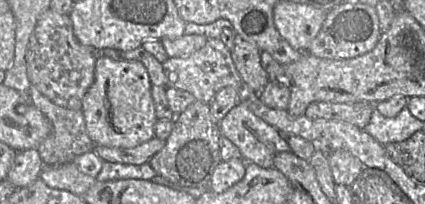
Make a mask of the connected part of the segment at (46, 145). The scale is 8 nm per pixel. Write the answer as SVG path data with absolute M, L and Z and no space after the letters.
M32 84L29 89L29 100L49 120L52 131L37 147L44 166L59 166L72 162L77 156L93 151L95 144L89 137L85 119L81 110L57 106L44 97Z

